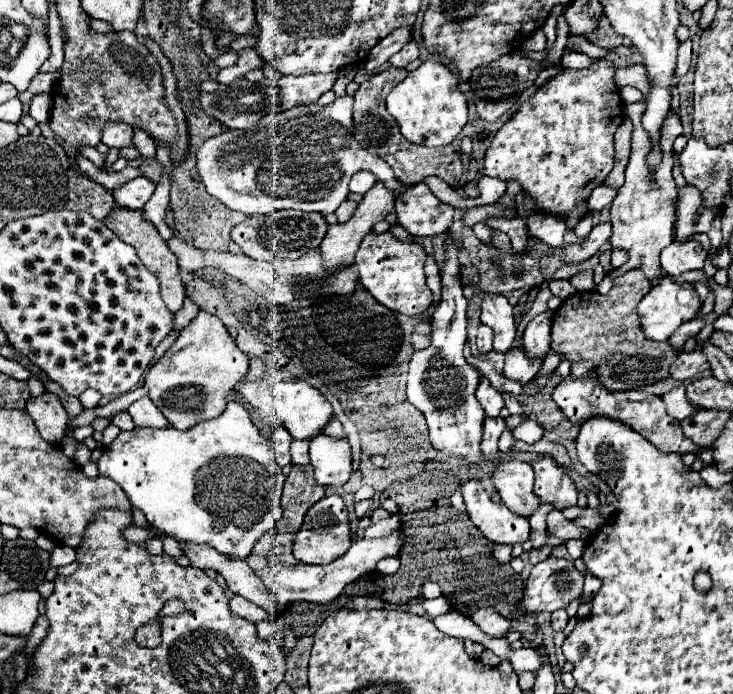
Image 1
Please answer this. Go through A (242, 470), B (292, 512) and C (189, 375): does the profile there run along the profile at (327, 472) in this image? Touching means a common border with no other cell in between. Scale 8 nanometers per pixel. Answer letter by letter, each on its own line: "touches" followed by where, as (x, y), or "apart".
A: apart
B: touches (316, 482)
C: apart

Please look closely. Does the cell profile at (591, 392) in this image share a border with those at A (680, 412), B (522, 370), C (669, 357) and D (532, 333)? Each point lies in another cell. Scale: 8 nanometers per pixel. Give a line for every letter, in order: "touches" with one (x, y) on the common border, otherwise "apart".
A: touches (667, 412)
B: apart
C: touches (603, 385)
D: apart

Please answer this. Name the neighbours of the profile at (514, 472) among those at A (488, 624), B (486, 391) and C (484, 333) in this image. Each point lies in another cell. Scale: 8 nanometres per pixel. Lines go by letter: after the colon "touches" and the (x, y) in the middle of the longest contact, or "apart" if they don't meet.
A: apart
B: apart
C: apart

